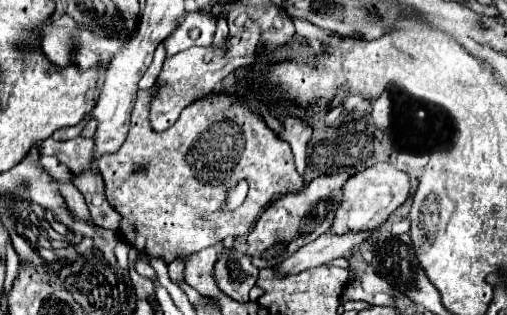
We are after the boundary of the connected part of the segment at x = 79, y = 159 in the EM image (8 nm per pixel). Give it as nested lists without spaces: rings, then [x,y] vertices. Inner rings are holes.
[[[49,137],[45,143],[37,145],[37,149],[41,149],[41,155],[55,155],[73,173],[81,173],[91,167],[91,145],[93,141],[85,137],[75,137],[61,143]]]

